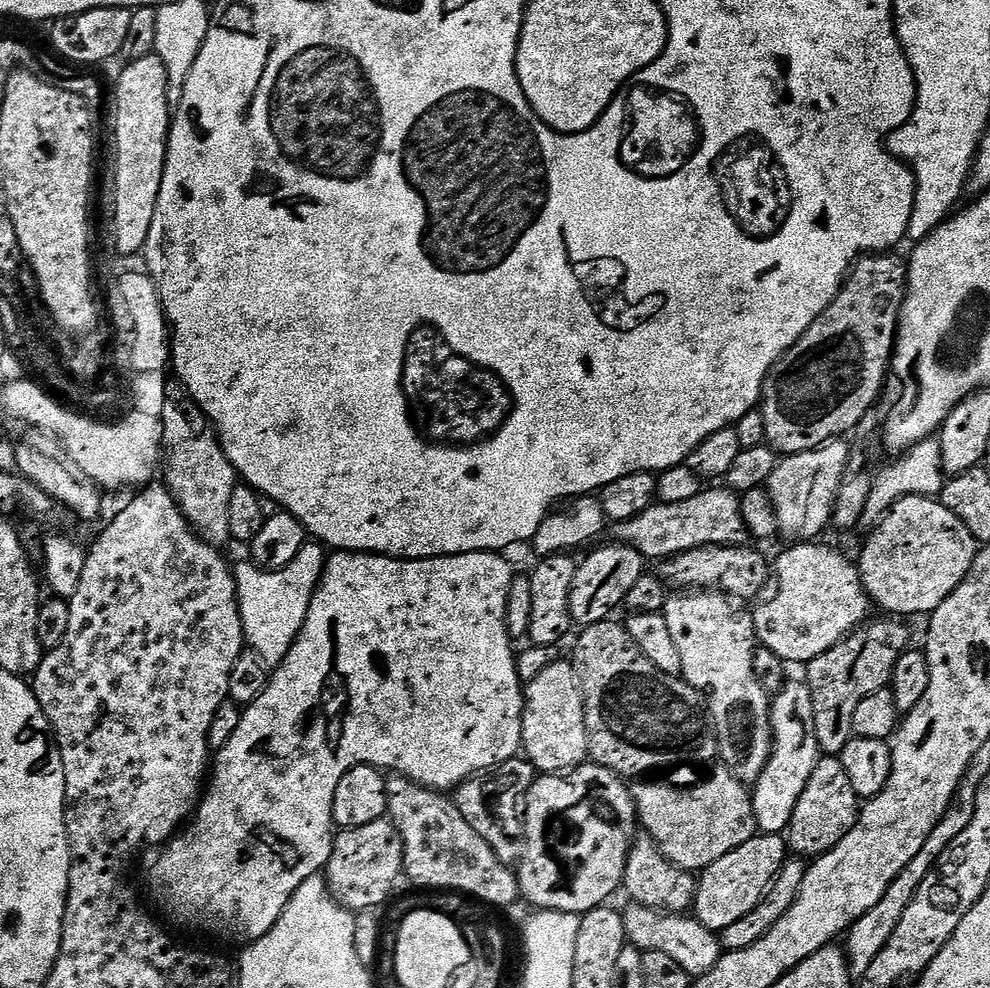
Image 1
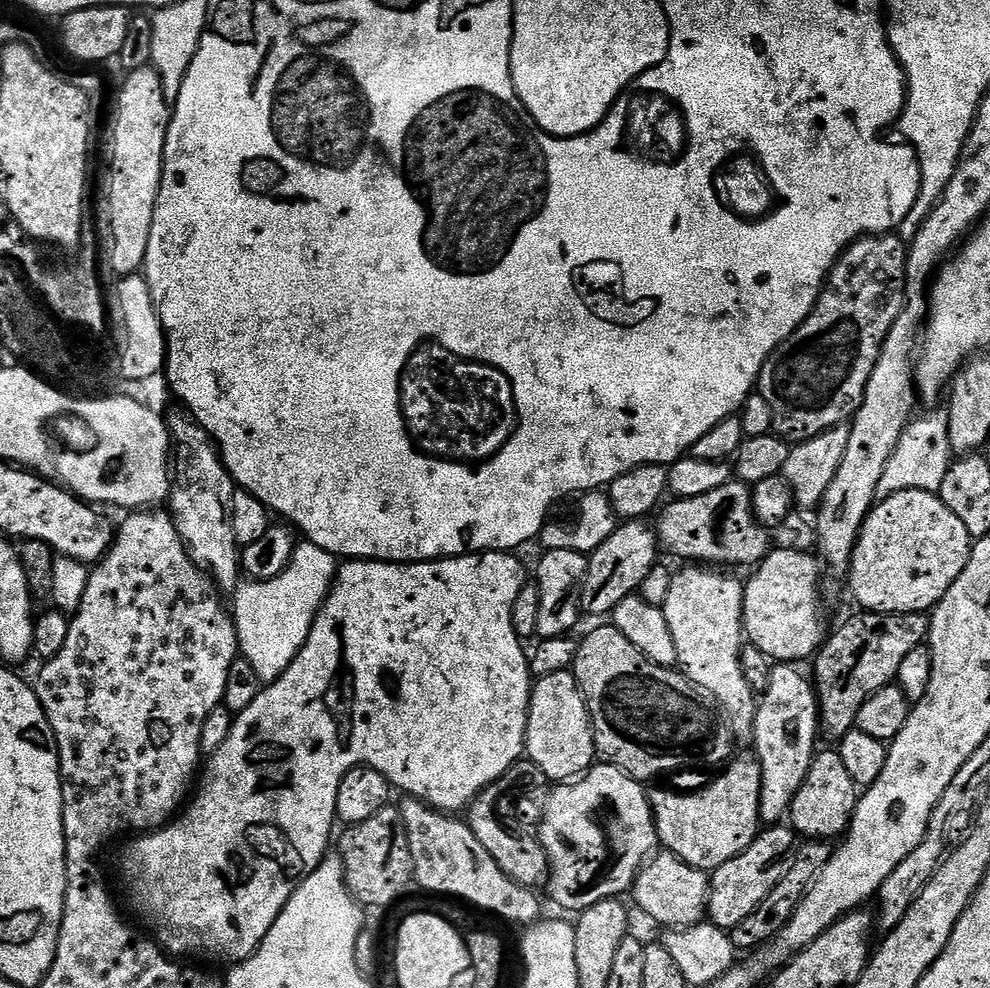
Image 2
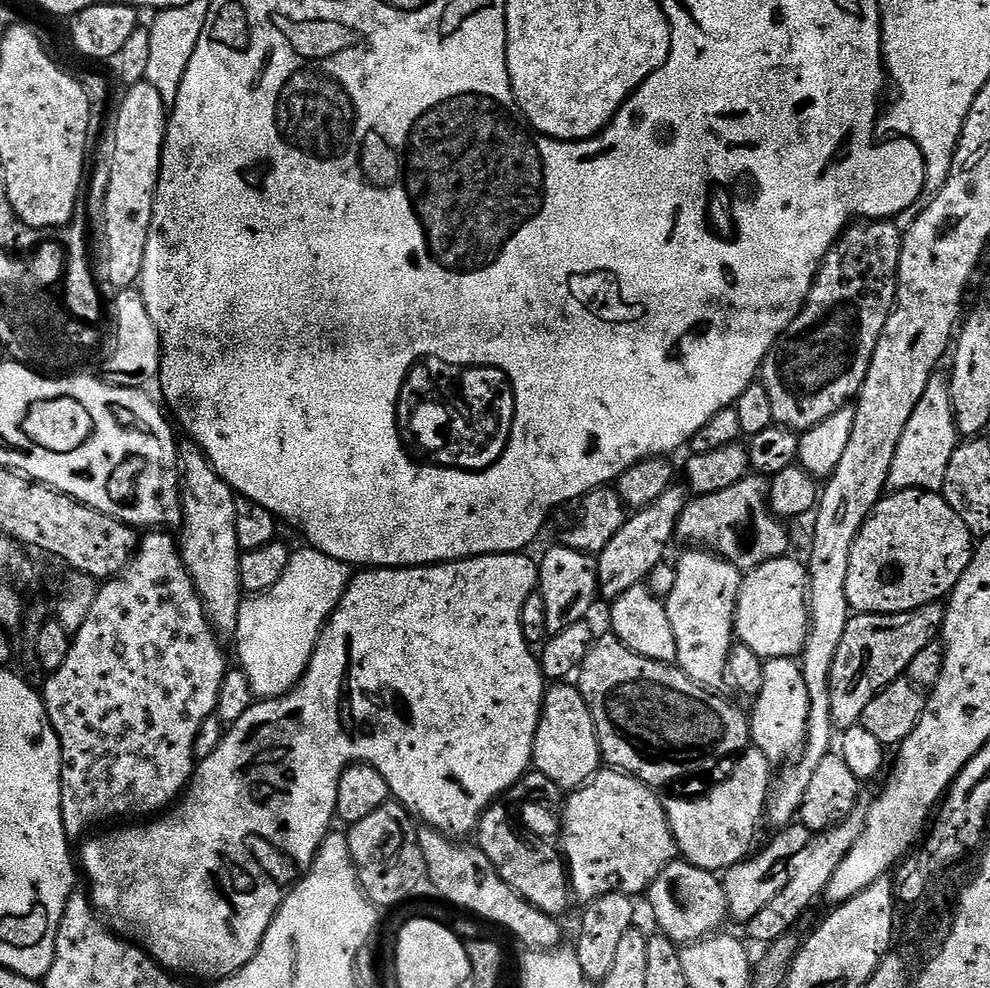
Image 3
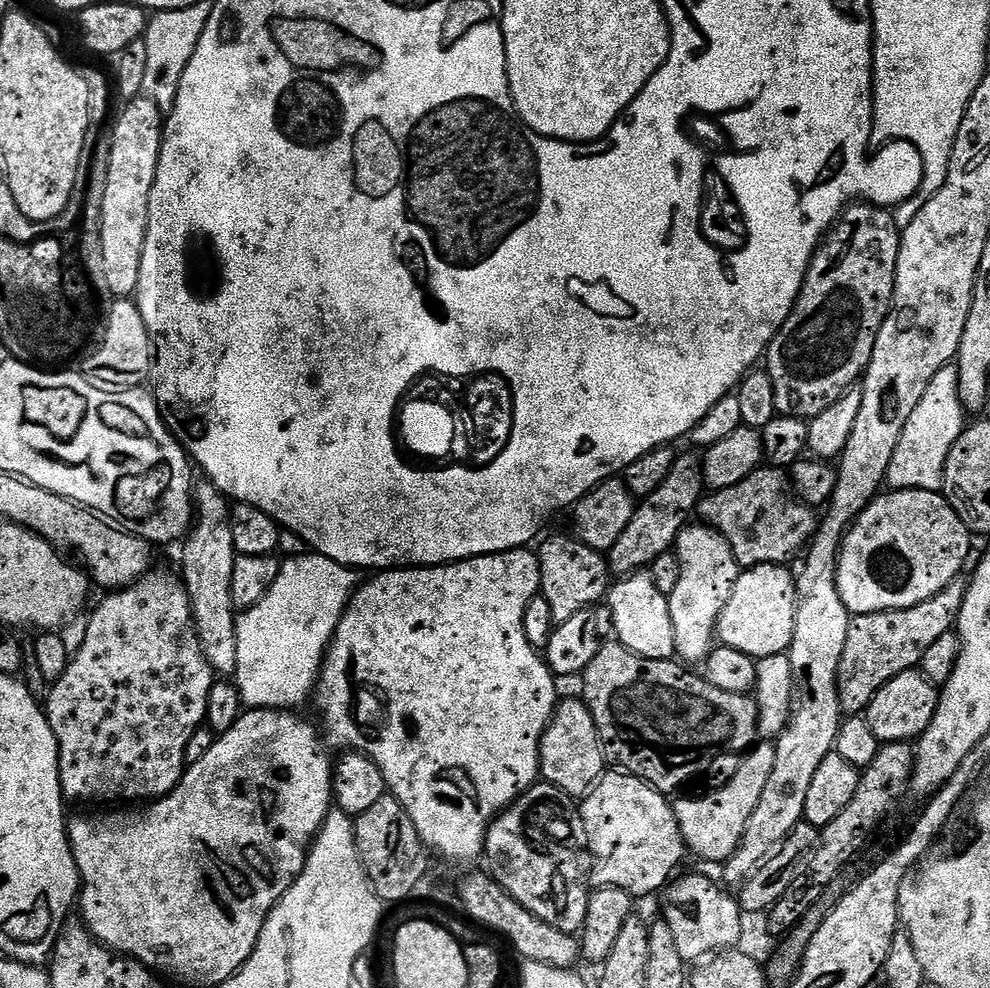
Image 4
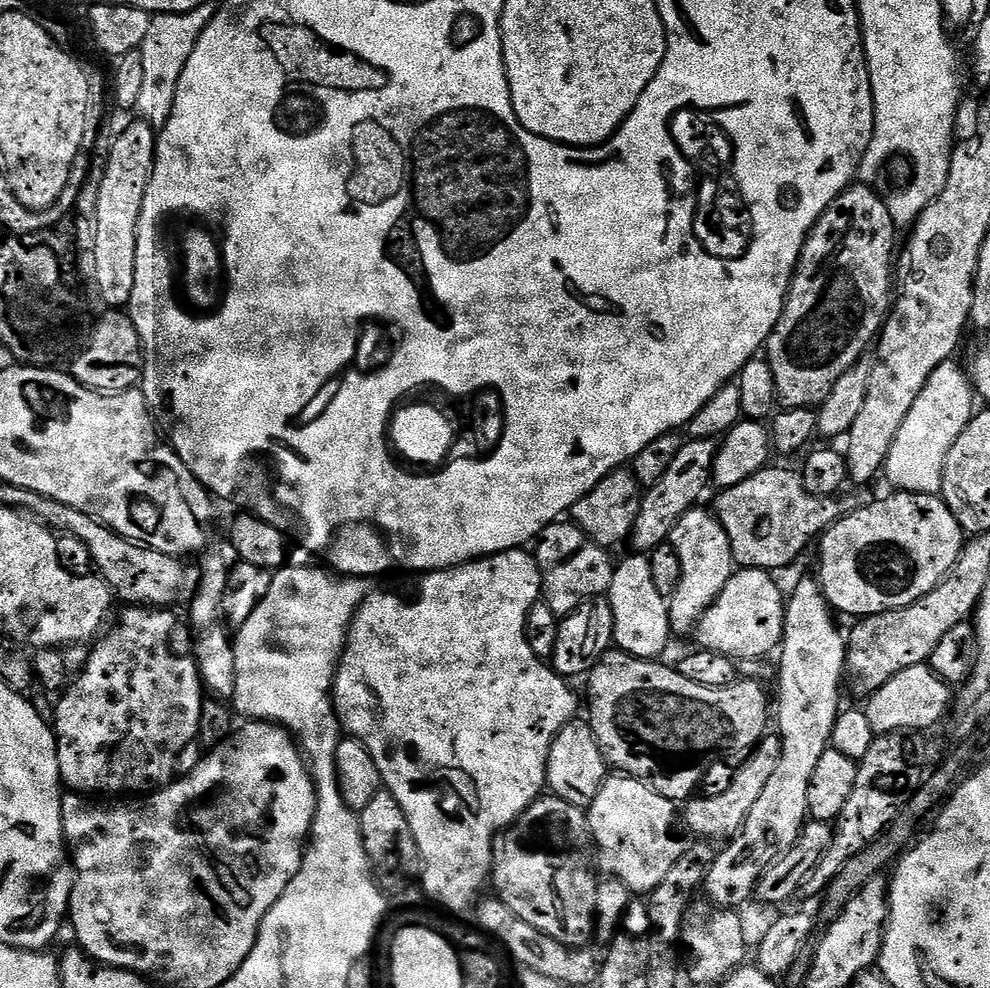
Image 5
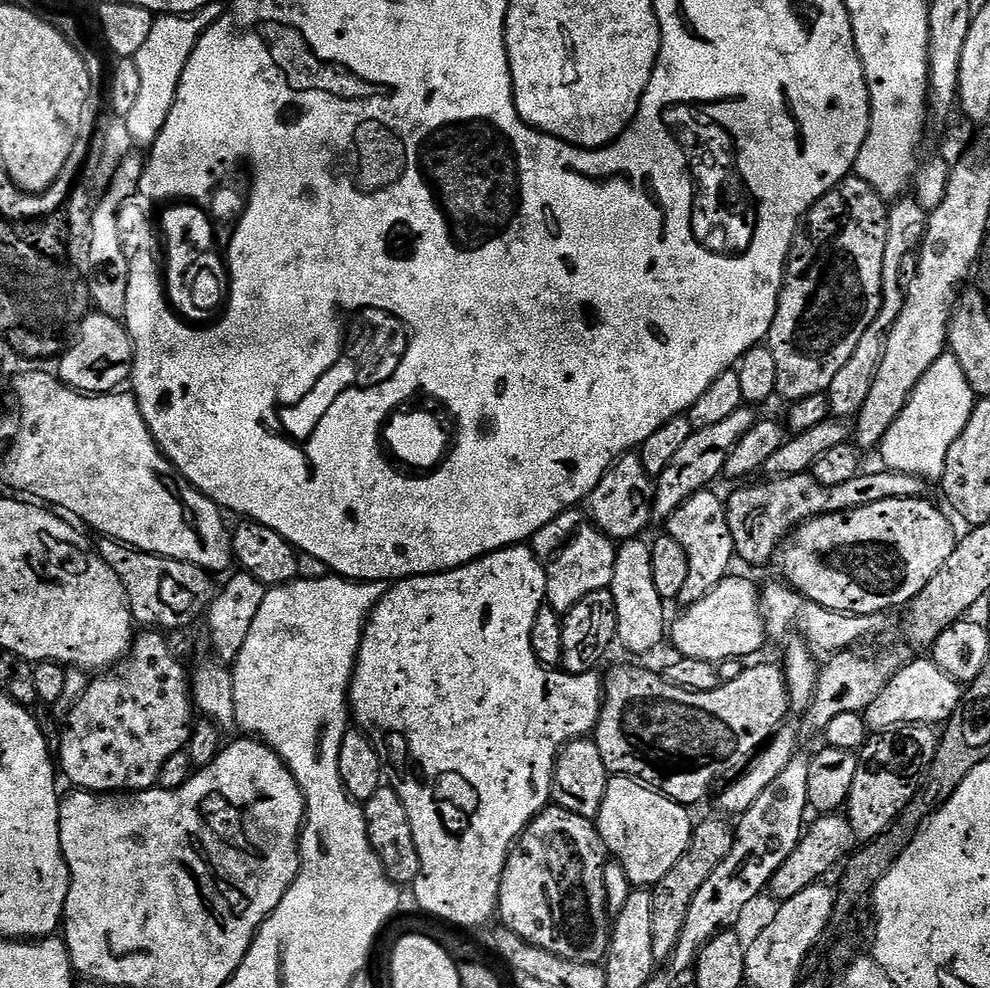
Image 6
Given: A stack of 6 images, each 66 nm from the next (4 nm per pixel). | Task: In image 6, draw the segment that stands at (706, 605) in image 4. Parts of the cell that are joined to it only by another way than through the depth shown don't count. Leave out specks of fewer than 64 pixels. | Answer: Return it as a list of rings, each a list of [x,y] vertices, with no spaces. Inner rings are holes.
[[[712,490],[696,492],[686,498],[686,502],[678,506],[678,510],[674,510],[672,517],[666,521],[666,532],[674,538],[674,542],[682,545],[682,550],[686,550],[686,558],[690,558],[690,571],[682,586],[679,603],[684,606],[696,604],[733,571],[732,560],[734,561],[736,556],[736,547],[730,534],[725,501],[719,500]]]

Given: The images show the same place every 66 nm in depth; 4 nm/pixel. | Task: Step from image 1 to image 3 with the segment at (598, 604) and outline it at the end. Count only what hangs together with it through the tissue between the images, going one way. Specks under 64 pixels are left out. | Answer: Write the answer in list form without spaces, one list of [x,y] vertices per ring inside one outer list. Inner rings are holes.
[[[670,487],[666,490],[666,494],[662,494],[662,498],[658,498],[658,502],[633,511],[625,519],[622,530],[618,530],[618,534],[614,534],[614,538],[610,538],[608,545],[598,553],[596,587],[603,599],[605,596],[605,601],[617,600],[619,596],[626,594],[626,590],[644,584],[650,570],[665,563],[667,556],[664,555],[668,552],[668,543],[674,540],[677,519],[690,499],[689,493],[683,487],[680,488]]]

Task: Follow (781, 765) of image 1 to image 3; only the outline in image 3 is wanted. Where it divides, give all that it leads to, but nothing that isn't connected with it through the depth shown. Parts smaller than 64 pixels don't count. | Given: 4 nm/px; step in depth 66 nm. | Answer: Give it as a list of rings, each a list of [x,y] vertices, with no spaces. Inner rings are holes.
[[[793,658],[772,659],[764,663],[762,691],[754,699],[749,713],[749,739],[762,750],[774,766],[787,763],[808,736],[810,698],[799,663]]]

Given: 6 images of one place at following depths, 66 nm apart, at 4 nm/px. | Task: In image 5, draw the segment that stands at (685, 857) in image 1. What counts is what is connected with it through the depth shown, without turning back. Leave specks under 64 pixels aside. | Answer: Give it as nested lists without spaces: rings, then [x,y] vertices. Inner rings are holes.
[[[765,735],[764,739],[751,749],[750,755],[743,761],[745,764],[737,770],[736,777],[729,782],[728,789],[725,792],[720,792],[717,796],[697,795],[687,801],[686,807],[688,809],[683,809],[682,812],[687,827],[689,824],[700,835],[697,837],[708,842],[717,842],[716,840],[724,842],[735,836],[746,822],[750,809],[754,807],[754,802],[758,802],[758,797],[766,787],[766,782],[770,782],[770,777],[773,776],[774,770],[778,766],[778,758],[781,754],[782,746],[779,735]]]

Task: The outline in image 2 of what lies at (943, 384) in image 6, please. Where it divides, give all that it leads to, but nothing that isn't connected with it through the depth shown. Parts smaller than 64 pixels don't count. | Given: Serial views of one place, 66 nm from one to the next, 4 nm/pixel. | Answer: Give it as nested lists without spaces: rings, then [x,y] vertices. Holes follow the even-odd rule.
[[[947,411],[928,412],[925,416],[919,416],[908,421],[890,462],[886,462],[886,470],[882,470],[882,478],[876,491],[877,501],[890,498],[902,490],[939,493],[942,481],[946,479],[948,467],[954,459],[948,433]]]

